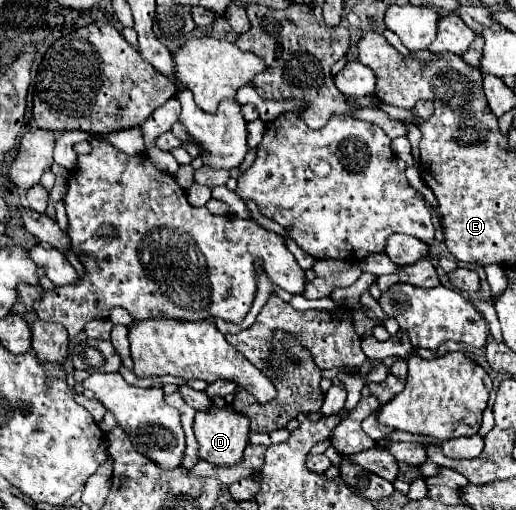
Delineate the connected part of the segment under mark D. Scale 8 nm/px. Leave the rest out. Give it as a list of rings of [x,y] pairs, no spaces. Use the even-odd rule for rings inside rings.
[[[231,407],[211,409],[211,415],[195,415],[193,431],[199,443],[199,459],[209,461],[213,465],[235,465],[243,461],[243,451],[249,443],[249,423],[245,417],[235,415]]]

